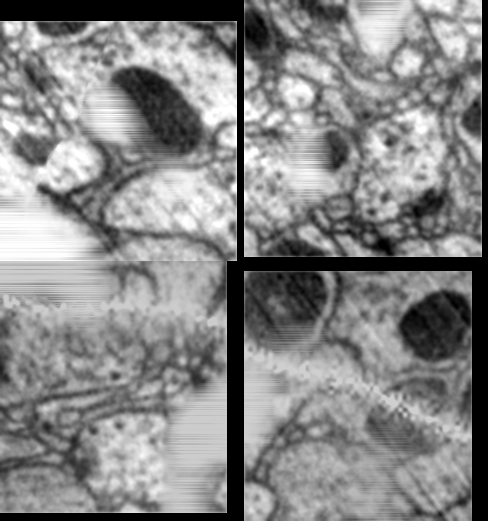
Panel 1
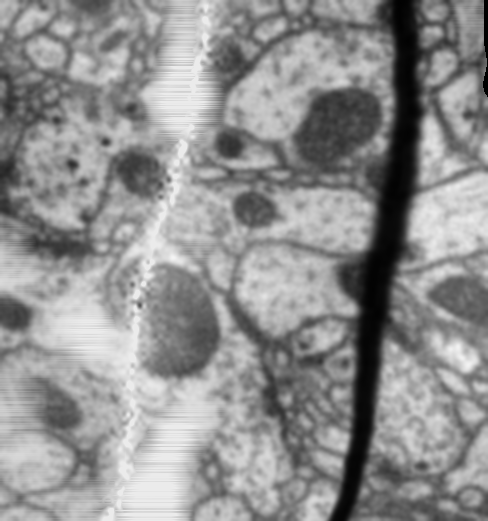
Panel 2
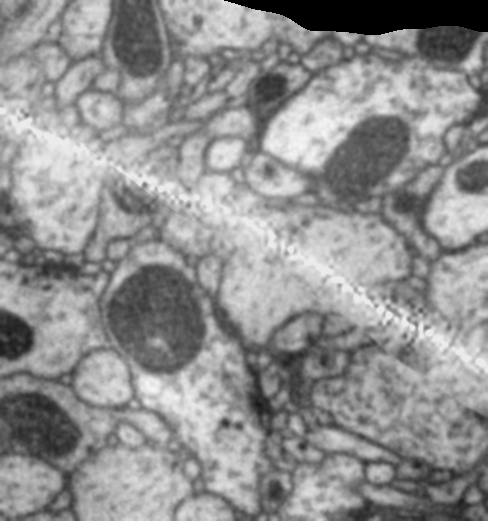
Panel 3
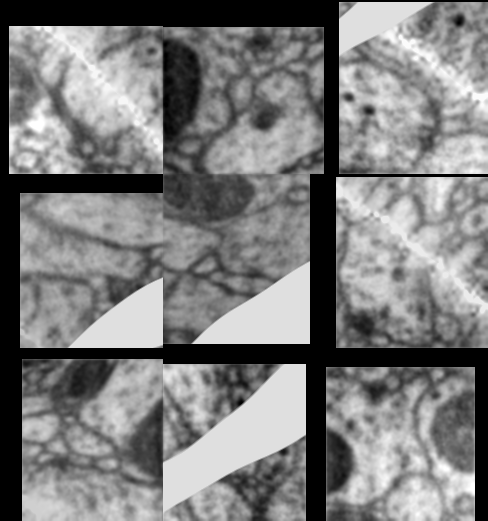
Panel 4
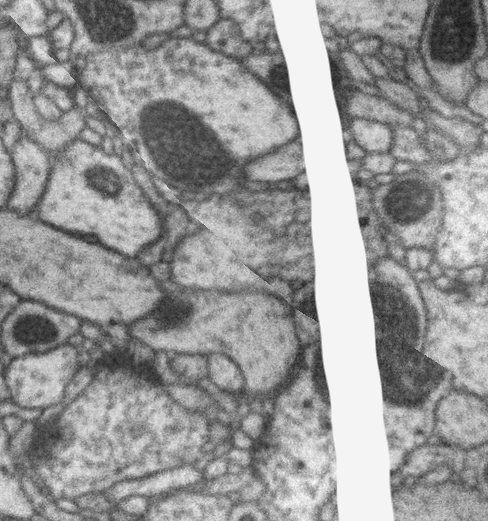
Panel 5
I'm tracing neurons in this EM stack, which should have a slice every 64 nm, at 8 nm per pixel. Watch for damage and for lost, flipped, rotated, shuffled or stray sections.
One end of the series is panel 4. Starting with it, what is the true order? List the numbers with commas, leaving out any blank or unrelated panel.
4, 1, 5, 3, 2

